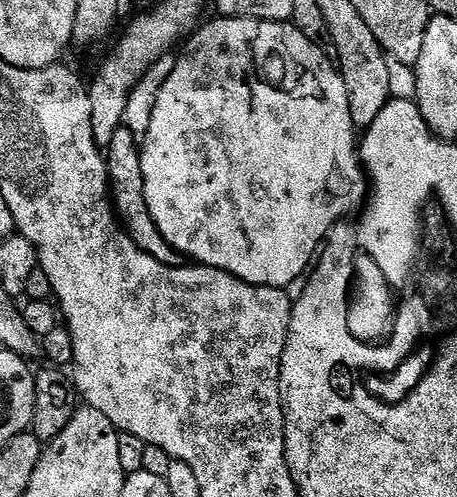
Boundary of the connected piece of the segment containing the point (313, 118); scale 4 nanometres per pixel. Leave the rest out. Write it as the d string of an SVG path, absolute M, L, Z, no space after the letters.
M213 17L207 23L198 26L189 36L184 44L186 47L181 60L162 81L161 88L157 91L157 100L153 103L153 112L149 115L149 124L145 127L145 140L140 140L142 195L145 205L159 233L186 260L225 271L256 287L289 289L297 278L300 280L310 270L319 248L328 240L333 226L352 216L349 214L353 210L356 212L367 199L367 175L359 162L359 139L358 136L353 136L355 128L349 112L349 94L345 81L334 60L330 56L328 59L317 48L318 44L307 38L292 22L267 23L260 19Z

